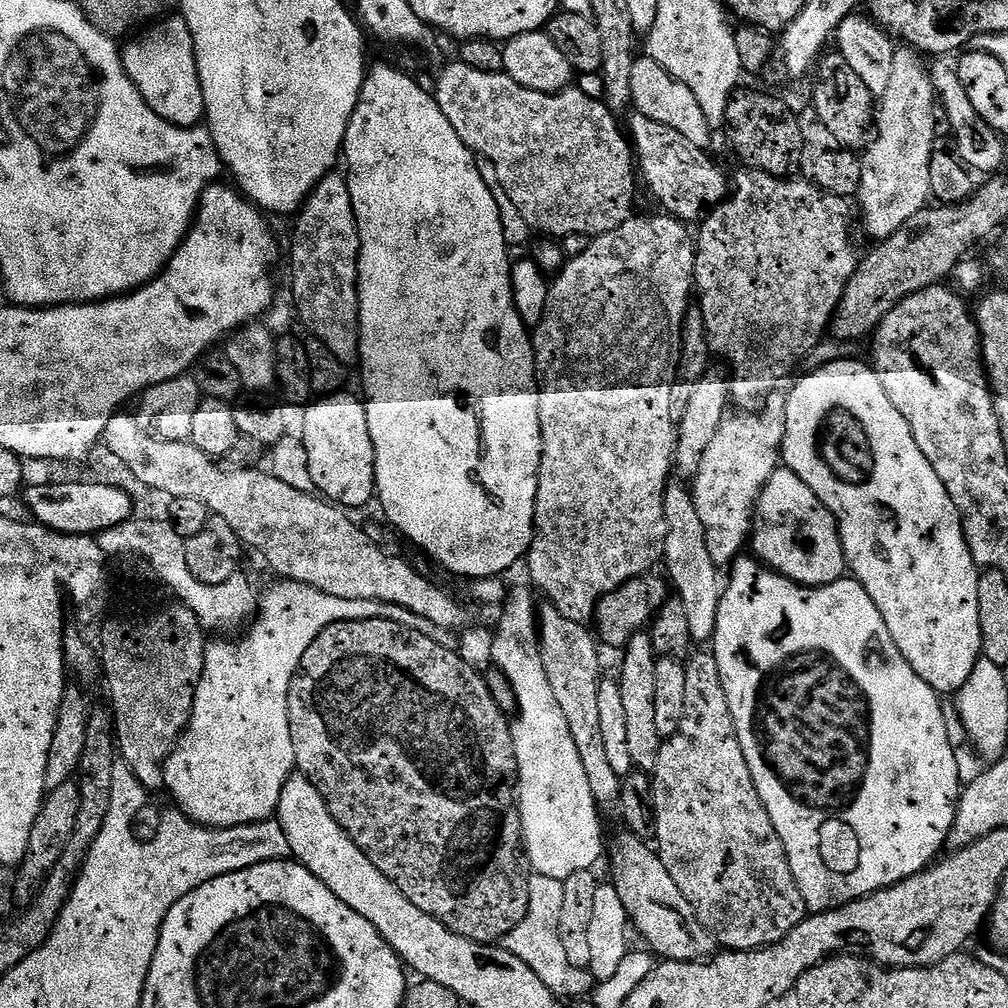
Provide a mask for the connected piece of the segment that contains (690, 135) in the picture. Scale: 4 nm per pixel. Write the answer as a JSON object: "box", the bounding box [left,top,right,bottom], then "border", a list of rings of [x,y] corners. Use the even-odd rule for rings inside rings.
{"box":[632,55,714,149],"border":[[[641,55],[634,62],[632,75],[632,102],[635,111],[646,118],[654,118],[654,122],[662,122],[662,126],[670,126],[670,130],[678,130],[682,138],[694,142],[694,146],[707,149],[714,136],[713,129],[708,126],[706,114],[702,114],[702,106],[698,106],[698,98],[690,94],[688,87],[675,80],[665,68],[658,66],[651,56]]]}

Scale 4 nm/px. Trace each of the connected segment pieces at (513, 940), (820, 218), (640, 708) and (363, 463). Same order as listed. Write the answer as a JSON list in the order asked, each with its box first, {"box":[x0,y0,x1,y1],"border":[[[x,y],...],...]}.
[{"box":[506,890,596,1000],"border":[[[533,890],[530,894],[530,906],[526,918],[518,922],[516,929],[506,938],[508,951],[513,952],[546,986],[556,997],[563,1000],[582,1000],[593,993],[596,981],[588,968],[573,966],[570,958],[566,958],[566,950],[563,948],[560,937],[560,915],[562,914],[562,902],[559,898],[552,900],[540,900],[540,892]]]},{"box":[694,170,858,410],"border":[[[755,170],[743,171],[737,174],[736,180],[734,176],[734,183],[731,185],[728,195],[724,197],[723,202],[711,209],[699,225],[701,228],[700,236],[698,232],[698,239],[696,240],[696,283],[694,288],[698,293],[698,300],[700,296],[698,308],[704,313],[711,351],[717,357],[718,355],[725,356],[732,363],[733,370],[736,371],[736,377],[731,377],[730,380],[731,403],[740,410],[756,410],[763,405],[769,396],[777,391],[776,383],[779,380],[786,379],[799,364],[803,365],[810,353],[825,339],[832,318],[836,315],[838,306],[844,298],[846,286],[856,273],[858,255],[856,256],[855,246],[848,241],[849,201],[845,197],[820,194],[820,197],[816,200],[818,189],[811,180],[771,176],[768,172],[757,172]]]},{"box":[618,631,662,773],"border":[[[647,631],[636,632],[622,649],[624,661],[620,664],[618,683],[621,688],[623,707],[627,717],[627,743],[635,767],[641,772],[655,773],[662,737],[654,722],[654,694],[658,691],[658,659],[651,635]]]},{"box":[302,394,376,510],"border":[[[332,394],[309,403],[303,409],[302,437],[316,492],[345,510],[353,510],[366,507],[371,500],[373,503],[376,496],[376,463],[364,401],[348,395]]]}]

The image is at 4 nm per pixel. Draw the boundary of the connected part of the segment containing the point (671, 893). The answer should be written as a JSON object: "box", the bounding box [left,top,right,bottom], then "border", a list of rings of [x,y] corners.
{"box":[610,830,718,961],"border":[[[624,830],[622,831],[623,833],[621,834],[620,837],[617,838],[616,840],[616,845],[613,846],[611,845],[610,848],[610,856],[612,852],[612,877],[610,877],[611,883],[615,885],[615,888],[618,892],[618,895],[620,898],[622,898],[622,903],[625,907],[626,914],[628,915],[631,927],[633,929],[636,928],[638,931],[640,931],[640,936],[642,939],[645,940],[647,947],[651,949],[653,953],[661,961],[665,960],[707,960],[709,956],[713,955],[717,951],[718,945],[716,942],[715,936],[712,935],[711,932],[708,931],[708,929],[704,928],[702,926],[702,922],[698,917],[694,914],[694,910],[690,906],[690,902],[686,902],[686,898],[682,894],[682,890],[678,890],[678,882],[674,882],[674,878],[670,878],[670,870],[666,870],[666,866],[661,862],[660,860],[660,853],[657,851],[655,847],[652,848],[650,845],[648,845],[649,841],[645,839],[645,837],[642,836],[635,836],[634,833],[632,833],[629,830]]]}

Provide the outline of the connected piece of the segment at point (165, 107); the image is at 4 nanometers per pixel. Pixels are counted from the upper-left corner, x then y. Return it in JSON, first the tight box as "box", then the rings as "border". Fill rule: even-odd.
{"box":[122,14,205,128],"border":[[[169,14],[159,22],[137,31],[128,42],[122,48],[125,72],[150,110],[180,128],[197,127],[205,119],[204,95],[190,26],[186,26],[183,15]]]}

